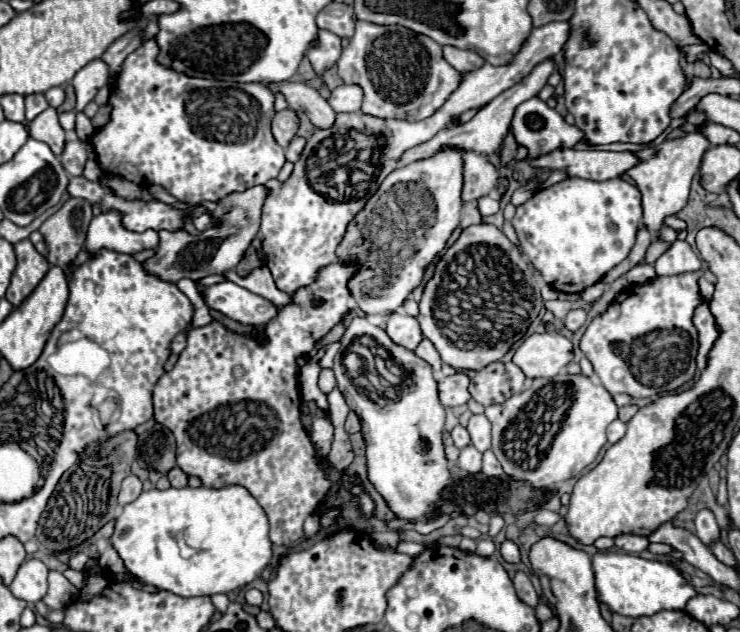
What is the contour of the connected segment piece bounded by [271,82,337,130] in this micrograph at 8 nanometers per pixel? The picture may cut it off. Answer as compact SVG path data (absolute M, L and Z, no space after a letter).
M281 82L281 84L271 84L271 90L281 92L287 98L289 108L293 108L295 112L305 112L315 128L325 130L335 124L337 116L333 108L311 86L295 84L295 82Z

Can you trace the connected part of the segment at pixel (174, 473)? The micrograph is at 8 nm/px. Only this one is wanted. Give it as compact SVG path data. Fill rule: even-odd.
M177 466L167 474L167 478L169 478L173 488L185 488L187 486L187 474L181 468L177 468Z

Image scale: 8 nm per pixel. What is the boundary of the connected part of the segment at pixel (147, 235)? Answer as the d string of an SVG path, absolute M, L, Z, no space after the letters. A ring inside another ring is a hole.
M107 212L107 214L99 214L91 220L85 248L89 252L109 248L109 250L123 252L123 254L135 254L143 248L157 248L157 242L159 242L157 232L153 232L153 230L141 232L141 234L129 232L121 226L119 212Z

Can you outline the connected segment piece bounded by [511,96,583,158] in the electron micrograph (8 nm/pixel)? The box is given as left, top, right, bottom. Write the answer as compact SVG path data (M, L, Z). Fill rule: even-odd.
M537 96L517 106L511 128L517 144L527 146L529 158L555 148L571 148L583 140L583 132L577 126L569 126Z

